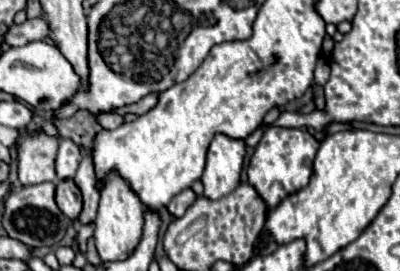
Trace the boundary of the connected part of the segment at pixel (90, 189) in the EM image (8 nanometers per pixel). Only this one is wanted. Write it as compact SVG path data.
M80 148L80 150L82 150L82 160L80 160L78 172L74 176L74 182L80 188L82 198L84 198L84 210L78 218L78 222L86 224L86 222L94 222L94 218L96 218L100 190L98 190L98 180L94 178L94 166L90 166L90 150L86 150L86 148Z

